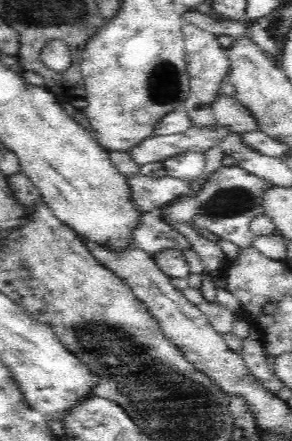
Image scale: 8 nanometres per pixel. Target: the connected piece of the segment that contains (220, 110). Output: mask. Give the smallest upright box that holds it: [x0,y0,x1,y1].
[211,95,255,133]

